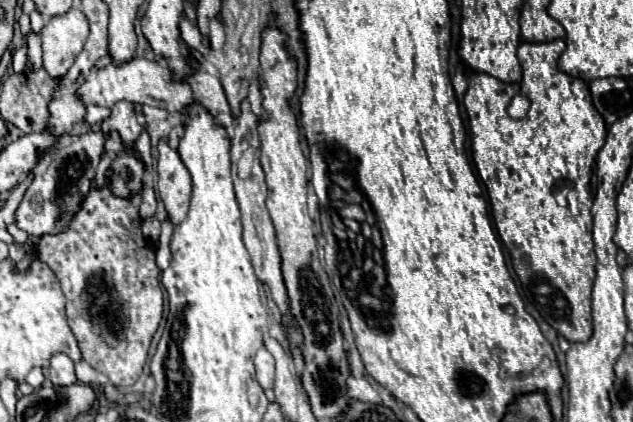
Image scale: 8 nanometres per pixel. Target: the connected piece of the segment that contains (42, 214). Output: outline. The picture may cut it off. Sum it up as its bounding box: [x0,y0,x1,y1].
[16,131,106,237]

